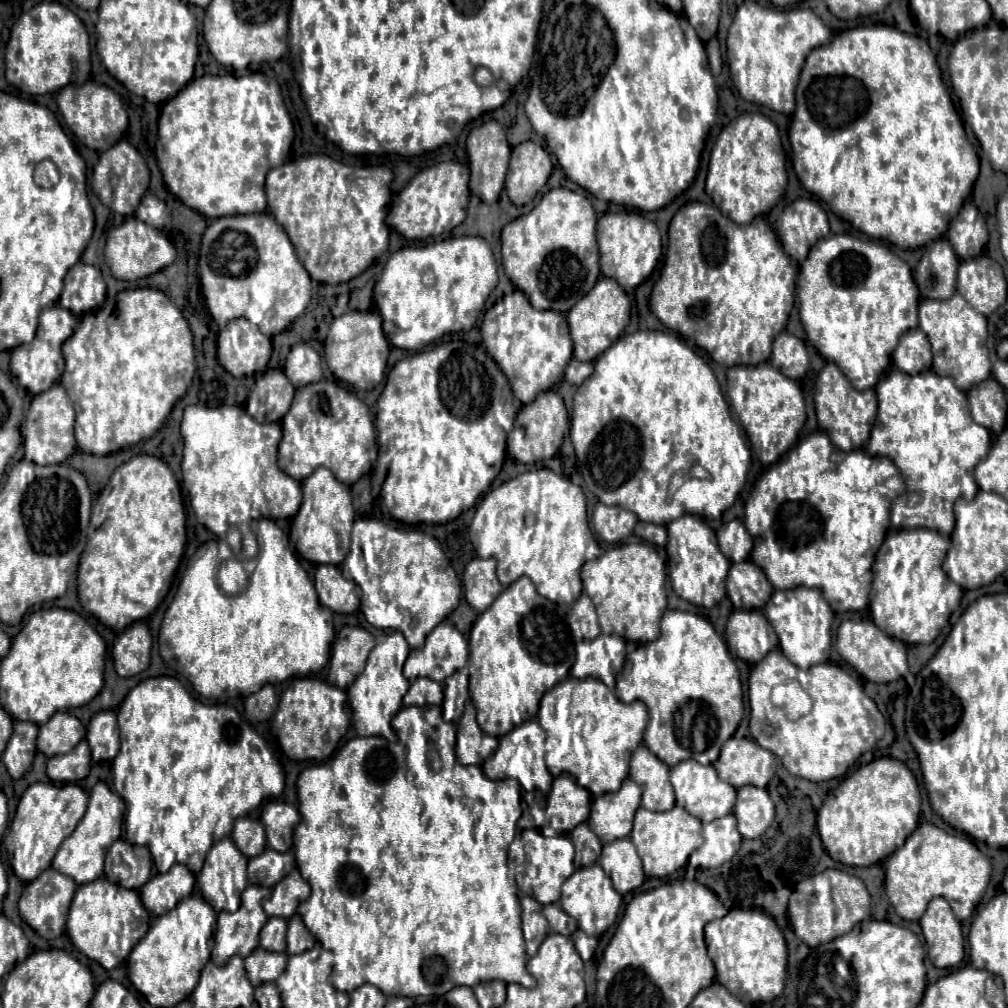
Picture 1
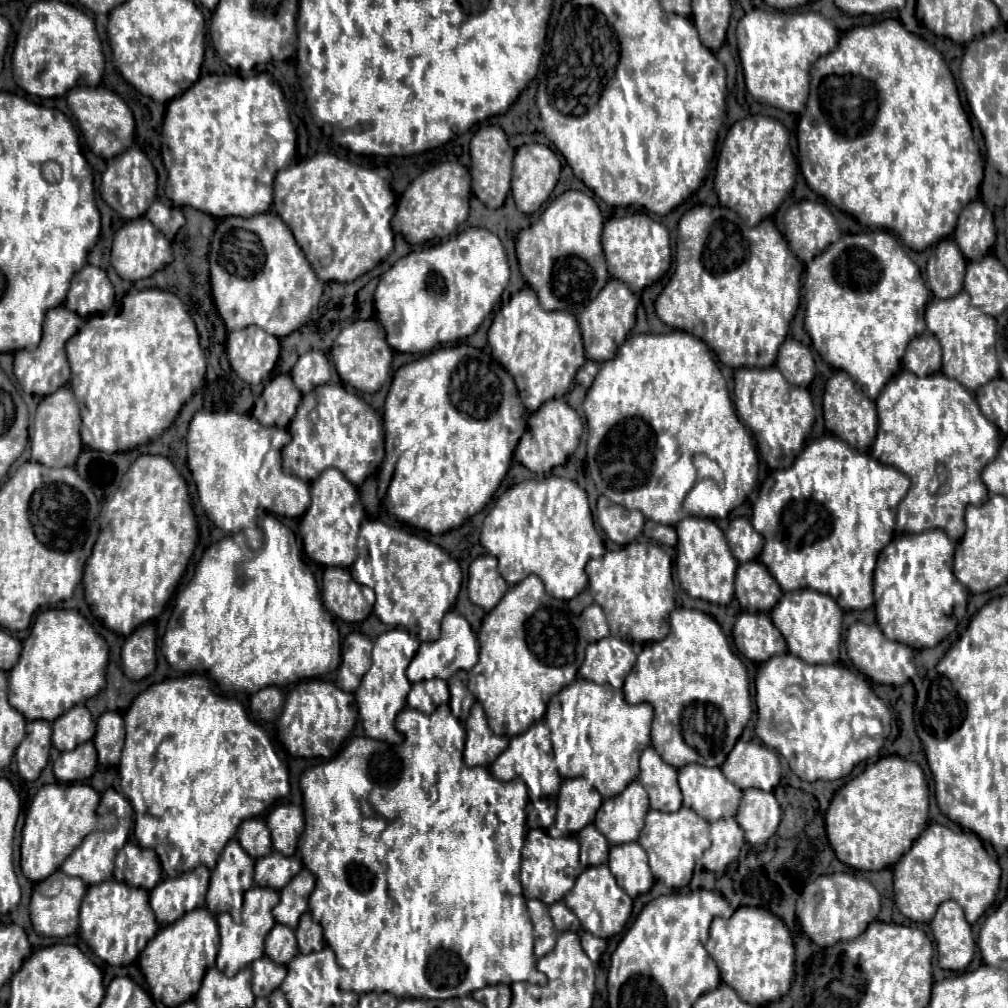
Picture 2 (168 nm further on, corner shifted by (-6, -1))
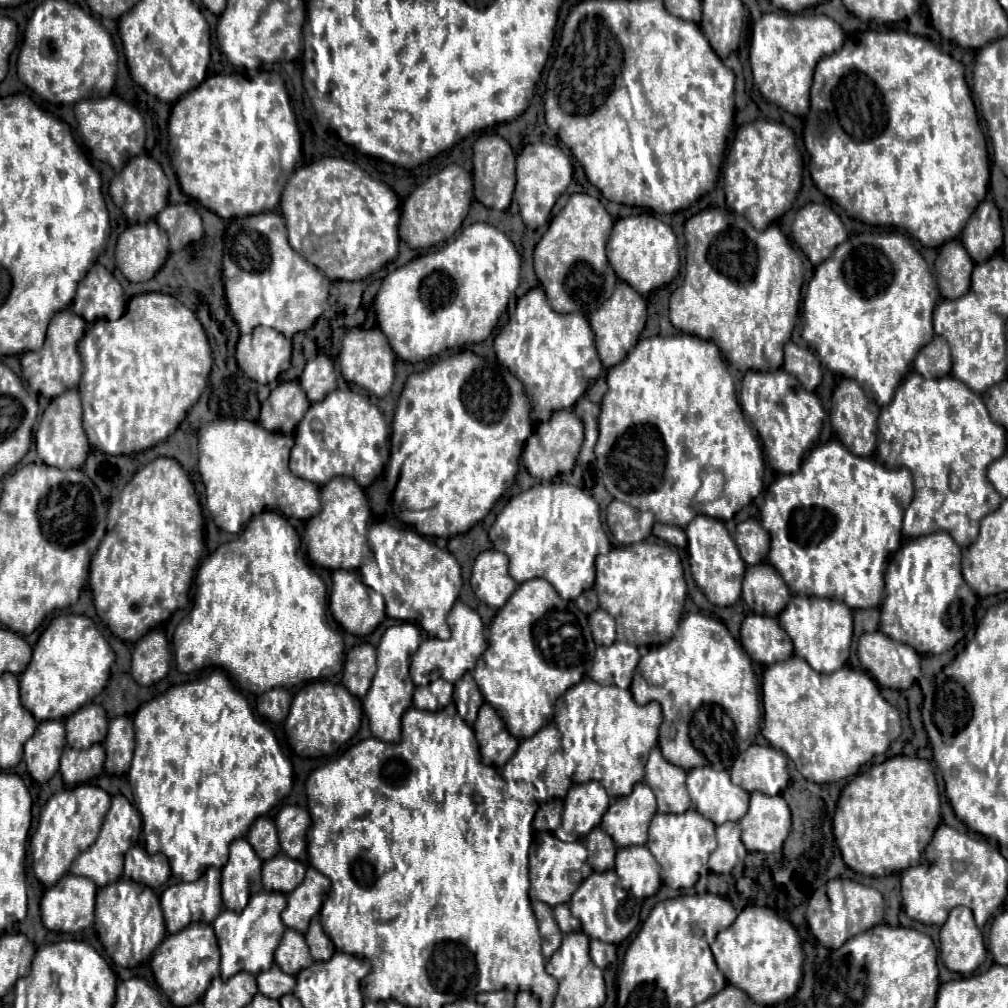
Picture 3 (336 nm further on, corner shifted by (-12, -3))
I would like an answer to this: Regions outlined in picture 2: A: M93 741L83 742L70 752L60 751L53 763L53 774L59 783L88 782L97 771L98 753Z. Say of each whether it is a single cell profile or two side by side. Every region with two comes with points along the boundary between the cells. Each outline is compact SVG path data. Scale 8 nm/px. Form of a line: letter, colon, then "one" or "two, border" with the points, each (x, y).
A: one

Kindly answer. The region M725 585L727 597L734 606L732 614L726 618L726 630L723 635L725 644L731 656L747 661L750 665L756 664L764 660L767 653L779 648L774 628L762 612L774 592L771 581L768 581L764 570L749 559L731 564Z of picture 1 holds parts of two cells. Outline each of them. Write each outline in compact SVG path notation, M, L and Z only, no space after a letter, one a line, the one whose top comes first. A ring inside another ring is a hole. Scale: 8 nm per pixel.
M750 559L731 564L725 585L733 611L762 611L774 592L764 570Z
M735 610L726 618L723 638L729 653L753 665L779 648L779 640L761 610Z

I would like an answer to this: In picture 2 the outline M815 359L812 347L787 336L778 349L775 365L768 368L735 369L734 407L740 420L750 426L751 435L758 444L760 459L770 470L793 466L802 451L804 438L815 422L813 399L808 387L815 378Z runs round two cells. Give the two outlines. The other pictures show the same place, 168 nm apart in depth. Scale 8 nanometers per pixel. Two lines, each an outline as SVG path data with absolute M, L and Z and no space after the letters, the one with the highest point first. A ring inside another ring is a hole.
M787 336L778 349L775 365L792 386L808 388L815 378L814 361L812 347Z
M772 365L768 368L735 369L734 407L740 420L750 426L751 435L758 444L760 459L766 462L770 470L785 469L793 466L795 457L802 451L804 438L815 422L813 399L808 388L792 386Z

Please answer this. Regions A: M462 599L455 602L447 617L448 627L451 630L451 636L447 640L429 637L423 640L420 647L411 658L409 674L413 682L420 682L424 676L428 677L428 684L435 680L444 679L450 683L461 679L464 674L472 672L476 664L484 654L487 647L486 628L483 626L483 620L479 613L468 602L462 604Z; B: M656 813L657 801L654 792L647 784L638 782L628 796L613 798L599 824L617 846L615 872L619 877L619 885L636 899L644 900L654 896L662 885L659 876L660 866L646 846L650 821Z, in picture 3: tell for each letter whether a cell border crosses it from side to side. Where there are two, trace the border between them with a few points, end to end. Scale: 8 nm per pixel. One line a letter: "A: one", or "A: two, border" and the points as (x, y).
A: one
B: two, border (645, 845), (634, 844), (617, 849)

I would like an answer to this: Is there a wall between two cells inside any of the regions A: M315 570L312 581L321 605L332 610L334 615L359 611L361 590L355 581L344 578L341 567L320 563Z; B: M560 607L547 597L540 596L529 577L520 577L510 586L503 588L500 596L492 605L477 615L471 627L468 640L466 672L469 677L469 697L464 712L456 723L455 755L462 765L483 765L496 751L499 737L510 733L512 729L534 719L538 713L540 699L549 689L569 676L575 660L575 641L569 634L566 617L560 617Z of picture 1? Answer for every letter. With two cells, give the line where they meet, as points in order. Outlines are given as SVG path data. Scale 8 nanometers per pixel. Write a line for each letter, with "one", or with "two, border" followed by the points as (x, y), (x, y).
A: one
B: two, border (469, 700), (476, 711), (477, 724), (486, 733), (498, 738)

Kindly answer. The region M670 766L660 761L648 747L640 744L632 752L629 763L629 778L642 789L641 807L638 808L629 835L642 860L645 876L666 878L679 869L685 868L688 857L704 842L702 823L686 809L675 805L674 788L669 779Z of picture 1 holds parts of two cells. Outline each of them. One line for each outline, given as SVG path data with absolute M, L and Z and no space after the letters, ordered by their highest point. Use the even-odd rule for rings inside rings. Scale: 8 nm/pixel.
M640 744L632 752L629 778L636 781L642 789L641 807L650 811L668 811L674 808L675 794L669 779L670 768L644 744Z
M679 805L668 811L650 811L638 808L629 835L642 860L645 876L648 878L666 878L679 869L685 868L688 857L704 842L702 823Z

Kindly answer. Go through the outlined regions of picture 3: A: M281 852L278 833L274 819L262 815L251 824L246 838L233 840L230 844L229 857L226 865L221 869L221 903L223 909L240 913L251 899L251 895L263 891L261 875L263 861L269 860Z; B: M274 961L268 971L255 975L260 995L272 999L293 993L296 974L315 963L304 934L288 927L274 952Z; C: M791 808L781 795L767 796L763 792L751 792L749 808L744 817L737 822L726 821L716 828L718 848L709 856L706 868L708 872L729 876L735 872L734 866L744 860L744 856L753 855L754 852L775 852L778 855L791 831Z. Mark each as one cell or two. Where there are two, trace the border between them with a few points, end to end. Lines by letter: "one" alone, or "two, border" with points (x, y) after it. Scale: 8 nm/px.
A: two, border (246, 838), (255, 853), (263, 860)
B: two, border (274, 963), (285, 971), (295, 977)
C: two, border (739, 821), (740, 839), (750, 854)

